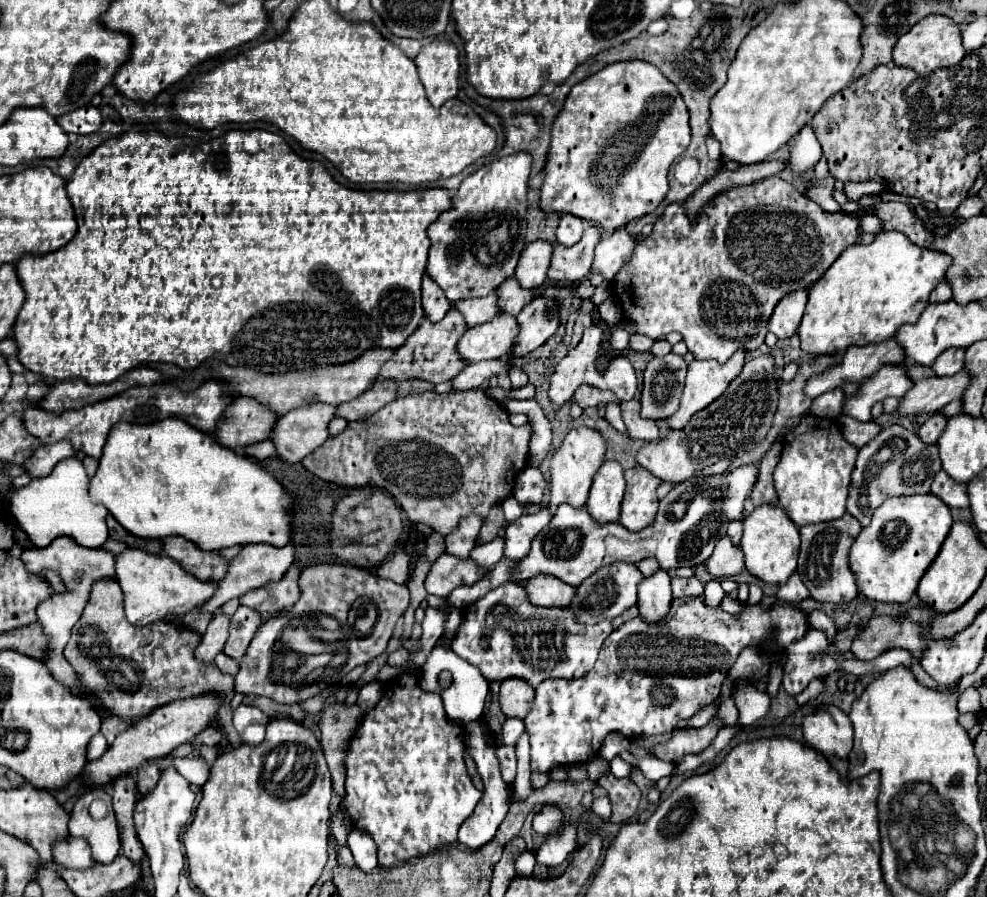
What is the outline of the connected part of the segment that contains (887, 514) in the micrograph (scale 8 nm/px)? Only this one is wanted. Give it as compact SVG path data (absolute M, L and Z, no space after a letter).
M932 493L886 499L868 527L860 531L850 549L850 571L854 571L858 591L880 603L908 603L922 575L936 559L952 527L950 509Z

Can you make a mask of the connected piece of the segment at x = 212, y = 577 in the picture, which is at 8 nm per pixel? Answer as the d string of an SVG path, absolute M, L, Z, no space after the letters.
M170 537L162 553L174 559L178 565L182 565L182 569L192 573L200 581L218 583L228 567L228 561L224 561L216 551L202 551L184 537Z

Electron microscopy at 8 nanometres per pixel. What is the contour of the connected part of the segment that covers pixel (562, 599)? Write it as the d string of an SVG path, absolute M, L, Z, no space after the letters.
M536 575L526 581L526 597L538 607L566 607L574 597L574 587L550 575Z

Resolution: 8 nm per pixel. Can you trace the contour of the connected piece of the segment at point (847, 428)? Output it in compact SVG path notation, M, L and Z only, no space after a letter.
M840 415L836 421L842 425L842 435L846 437L846 441L850 441L856 449L862 449L862 445L866 445L870 439L874 439L878 435L878 431L882 429L874 421L862 423L862 421L852 419L848 415Z

